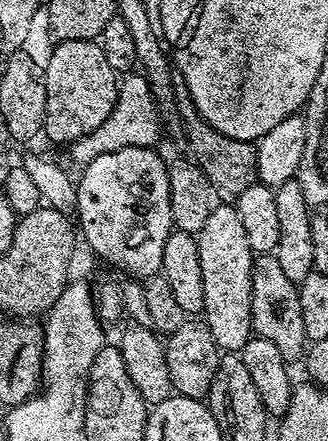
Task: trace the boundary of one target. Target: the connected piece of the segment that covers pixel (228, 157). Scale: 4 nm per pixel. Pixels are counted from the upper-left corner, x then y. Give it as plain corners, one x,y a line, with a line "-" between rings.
174,68
171,72
173,101
176,104
177,114
182,124
182,133
185,143
190,143
189,155
211,181
217,198
221,203
230,204
237,201
240,193
245,189
257,185
258,182
258,147
253,142
236,140
234,137
224,136
216,132
199,114
184,74

